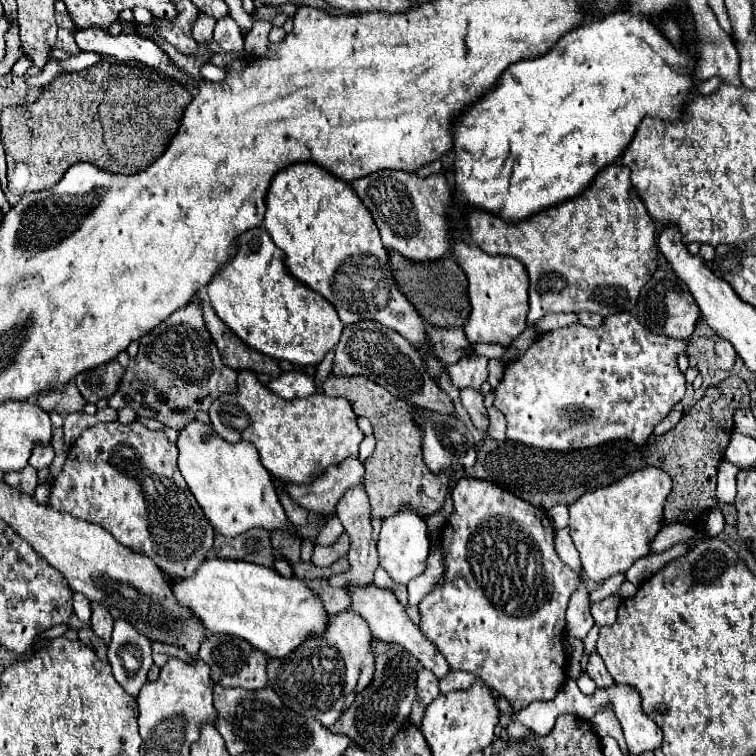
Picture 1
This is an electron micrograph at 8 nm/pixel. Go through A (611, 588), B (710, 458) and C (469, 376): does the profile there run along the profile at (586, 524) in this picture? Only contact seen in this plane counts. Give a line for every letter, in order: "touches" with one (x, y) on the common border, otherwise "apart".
A: touches (612, 575)
B: touches (629, 474)
C: apart

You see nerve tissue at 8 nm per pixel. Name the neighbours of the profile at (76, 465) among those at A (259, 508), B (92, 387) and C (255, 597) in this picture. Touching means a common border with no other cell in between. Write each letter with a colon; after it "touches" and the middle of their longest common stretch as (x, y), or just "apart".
A: touches (192, 492)
B: apart
C: touches (193, 574)

